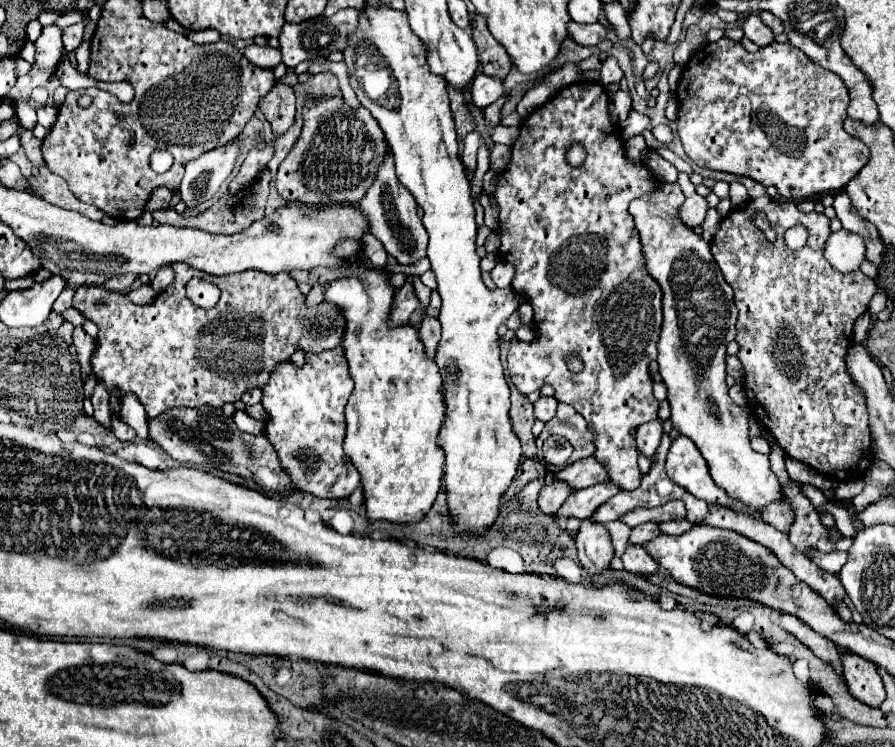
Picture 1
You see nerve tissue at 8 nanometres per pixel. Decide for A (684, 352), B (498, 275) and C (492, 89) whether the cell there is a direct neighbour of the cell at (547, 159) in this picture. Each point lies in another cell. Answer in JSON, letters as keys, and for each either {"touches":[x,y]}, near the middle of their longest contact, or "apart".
{"A":{"touches":[645,266]},"B":{"touches":[513,269]},"C":"apart"}

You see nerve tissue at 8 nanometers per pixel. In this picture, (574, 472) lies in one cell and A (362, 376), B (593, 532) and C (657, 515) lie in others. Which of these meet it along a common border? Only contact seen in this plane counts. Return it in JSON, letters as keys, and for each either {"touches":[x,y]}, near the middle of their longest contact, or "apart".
{"A":"apart","B":"apart","C":"apart"}

